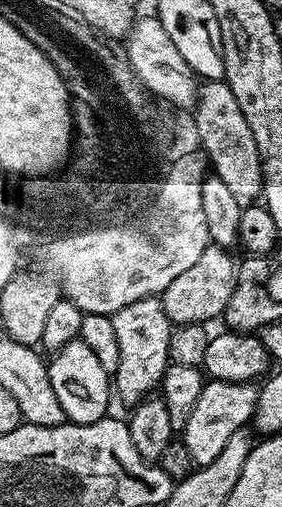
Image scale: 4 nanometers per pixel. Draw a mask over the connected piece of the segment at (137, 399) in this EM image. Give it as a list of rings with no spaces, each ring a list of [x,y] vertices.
[[[158,297],[137,300],[110,315],[110,319],[113,332],[117,332],[117,348],[121,350],[121,360],[117,360],[117,372],[113,375],[113,390],[118,401],[120,398],[123,402],[138,404],[163,381],[169,365],[167,353],[173,324],[165,316]]]

